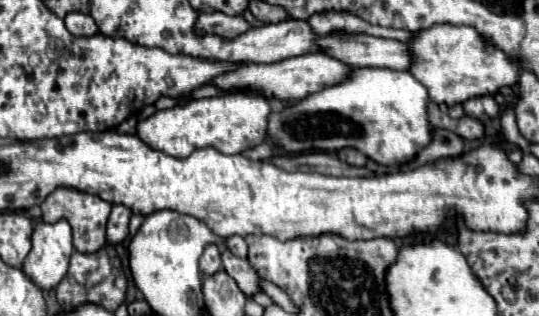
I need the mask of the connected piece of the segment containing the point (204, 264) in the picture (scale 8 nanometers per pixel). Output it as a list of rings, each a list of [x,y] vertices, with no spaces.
[[[207,245],[203,249],[203,255],[199,259],[199,269],[205,273],[205,275],[213,275],[221,269],[221,251],[217,245]]]

